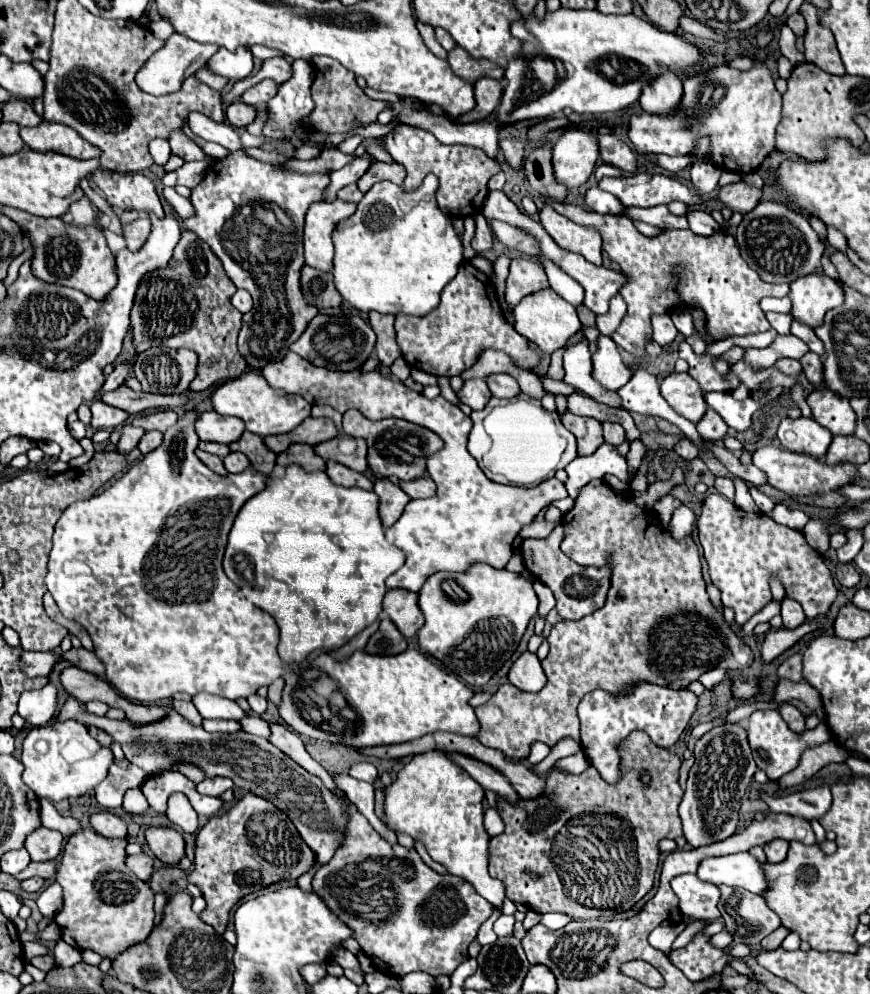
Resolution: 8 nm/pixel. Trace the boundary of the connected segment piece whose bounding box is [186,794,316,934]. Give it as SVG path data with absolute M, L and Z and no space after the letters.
M246 794L226 814L210 818L196 834L196 870L186 880L196 884L206 900L200 920L224 934L230 910L246 894L278 880L296 880L310 870L316 856L300 838L296 826L272 802Z

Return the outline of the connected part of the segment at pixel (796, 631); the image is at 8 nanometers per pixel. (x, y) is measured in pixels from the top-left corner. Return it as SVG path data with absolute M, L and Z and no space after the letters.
M804 622L798 628L778 628L770 630L760 646L760 658L764 664L772 662L776 656L780 656L784 650L788 650L792 644L796 644L804 634L812 632L814 628L821 628L822 622Z

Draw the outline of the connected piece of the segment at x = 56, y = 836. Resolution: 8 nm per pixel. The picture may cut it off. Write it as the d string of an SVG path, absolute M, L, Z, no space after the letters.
M40 826L26 838L24 848L28 850L28 854L34 862L54 860L62 850L62 834Z

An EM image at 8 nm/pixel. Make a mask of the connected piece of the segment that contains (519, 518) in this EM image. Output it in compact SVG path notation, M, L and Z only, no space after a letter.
M288 352L280 362L264 366L262 376L272 388L280 388L288 394L300 394L310 404L328 404L338 412L356 408L370 420L390 416L404 418L430 428L444 440L444 448L428 458L428 474L438 486L436 494L426 500L410 500L400 520L386 530L386 540L406 554L404 566L386 580L386 588L406 588L410 592L418 592L428 574L436 570L464 572L472 562L486 562L494 568L504 568L512 558L512 542L520 528L530 524L542 508L550 506L550 502L568 496L566 486L556 478L544 480L534 488L492 482L466 448L472 428L470 416L442 396L428 400L424 394L410 390L400 380L384 378L376 370L364 376L360 370L354 374L336 374L310 364L296 352Z

